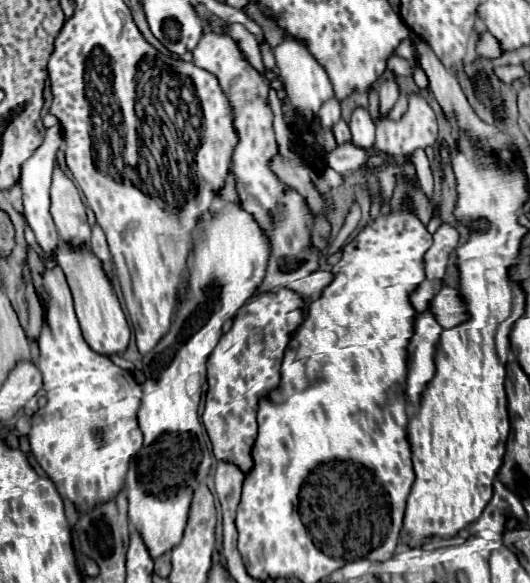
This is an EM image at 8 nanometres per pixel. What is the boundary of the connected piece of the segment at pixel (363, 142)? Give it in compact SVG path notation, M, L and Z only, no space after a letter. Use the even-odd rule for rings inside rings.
M358 107L354 113L352 113L352 119L348 123L350 127L350 133L352 133L352 145L360 147L360 149L370 149L374 145L374 123L368 115L366 109Z

